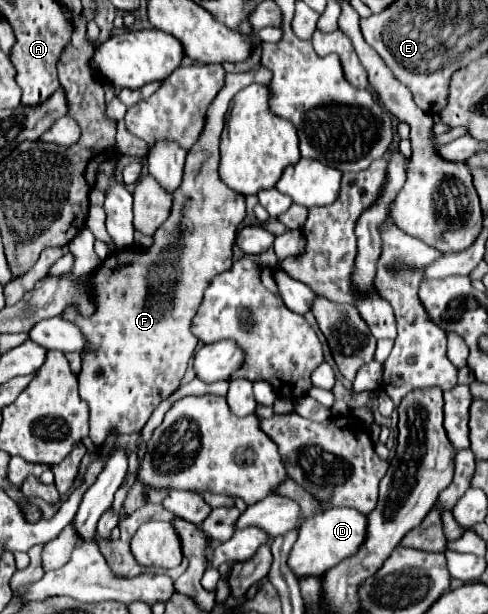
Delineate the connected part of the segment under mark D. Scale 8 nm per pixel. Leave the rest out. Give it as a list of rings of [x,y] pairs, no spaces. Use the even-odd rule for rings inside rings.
[[[335,507],[323,513],[317,513],[303,521],[299,527],[299,537],[289,553],[287,565],[295,573],[295,577],[307,577],[307,575],[323,575],[323,571],[329,571],[345,557],[353,555],[359,545],[365,539],[365,515],[349,509],[349,507]]]

